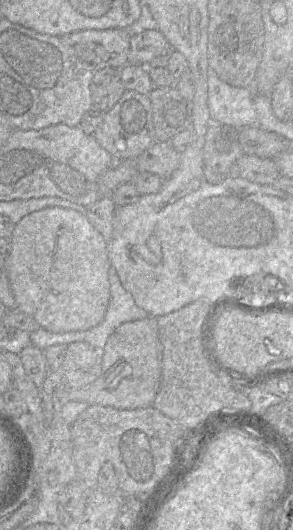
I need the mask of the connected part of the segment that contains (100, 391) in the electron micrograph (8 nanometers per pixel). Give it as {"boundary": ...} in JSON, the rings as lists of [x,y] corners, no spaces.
{"boundary":[[[156,317],[130,321],[120,325],[102,350],[102,371],[99,378],[79,389],[58,390],[59,403],[85,402],[116,409],[138,409],[152,406],[161,384],[162,346]]]}

